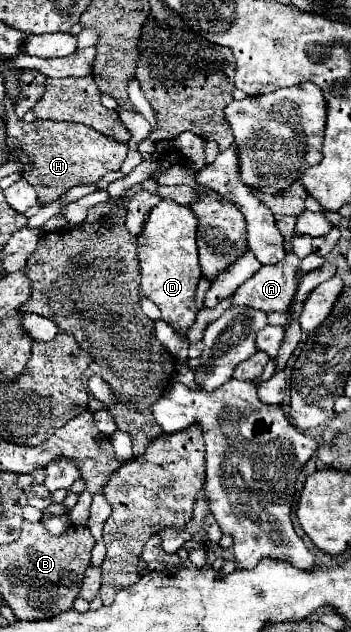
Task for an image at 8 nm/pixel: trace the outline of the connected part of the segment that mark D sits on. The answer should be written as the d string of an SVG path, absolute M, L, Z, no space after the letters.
M170 198L160 200L148 214L144 230L138 234L138 262L142 272L142 290L162 312L166 320L178 334L186 336L196 320L196 286L202 278L198 264L196 246L198 218L190 206L180 206Z

